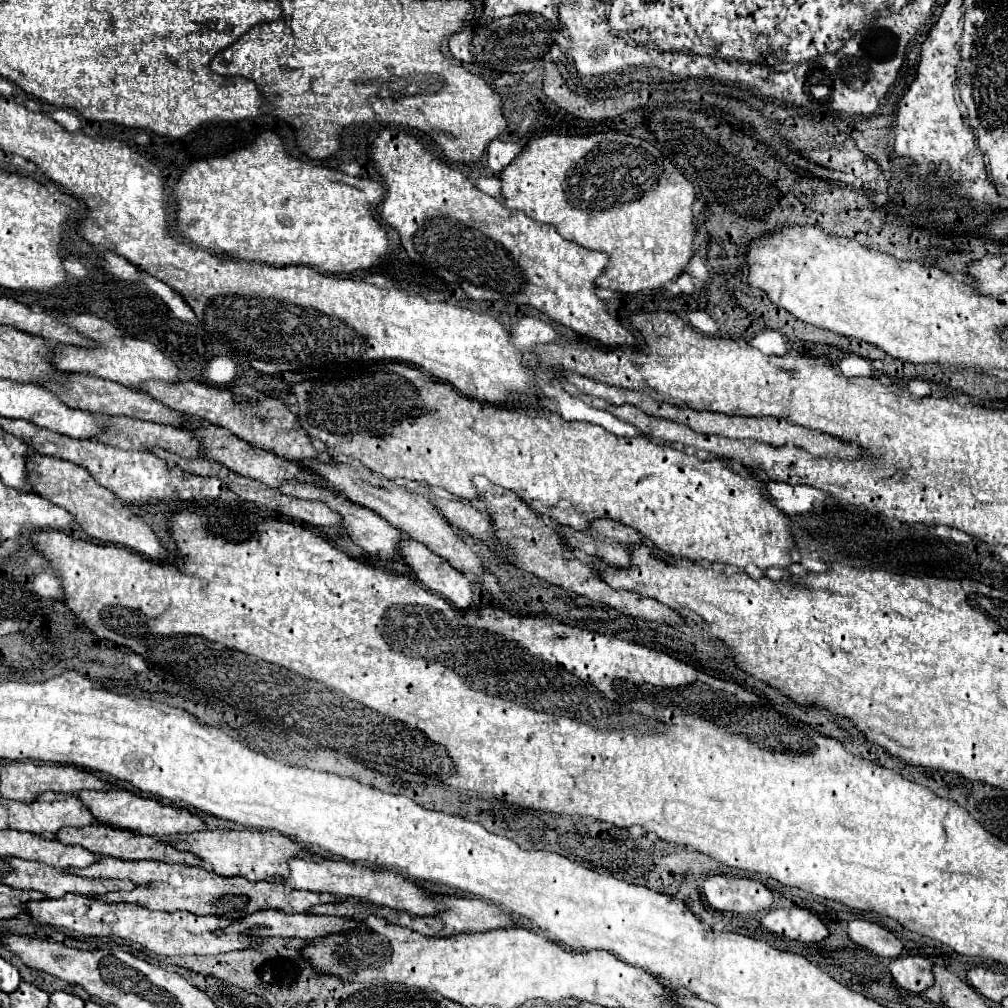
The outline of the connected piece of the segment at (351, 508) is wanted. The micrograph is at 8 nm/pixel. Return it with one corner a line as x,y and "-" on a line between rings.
289,481
287,485
281,485
279,487
281,493
285,495
293,495
293,497
299,497
299,499
315,499
315,501
323,501
325,505
329,505
335,513
339,513
341,521
343,521
343,529
345,533
353,539
355,545
363,547
365,551
369,553
375,553
383,559
393,559
393,557
399,557
397,555
397,543
399,543
399,529
395,529
393,525
389,525
387,521
383,521
383,517
379,517
377,513
373,513
371,509
367,507
361,507
349,499
345,499
341,493
337,493
335,489
329,489
329,487
321,487
321,485
299,485
299,481

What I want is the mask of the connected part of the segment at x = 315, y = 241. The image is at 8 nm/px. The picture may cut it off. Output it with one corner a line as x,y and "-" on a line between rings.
259,133
251,147
231,151
221,157
191,161
175,183
175,207
179,235
205,251
233,255
241,261
269,265
313,265
323,273
353,273
371,267
387,251
387,233
371,215
371,207
381,203
383,187
371,179
349,177
321,163
301,161
283,149
283,141
273,133

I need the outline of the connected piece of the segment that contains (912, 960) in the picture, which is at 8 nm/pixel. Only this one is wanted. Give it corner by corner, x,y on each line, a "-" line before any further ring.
913,955
897,957
889,965
895,983
913,993
923,993
933,985
931,967
933,963
927,957
913,957

